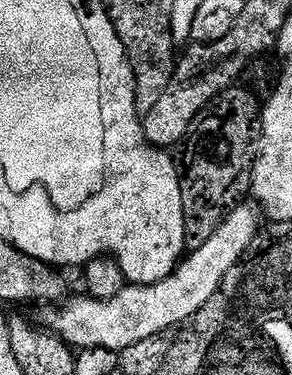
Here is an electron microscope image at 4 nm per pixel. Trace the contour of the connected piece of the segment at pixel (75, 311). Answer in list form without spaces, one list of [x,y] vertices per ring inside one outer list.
[[[244,207],[235,208],[224,219],[214,238],[210,238],[206,246],[195,249],[173,275],[156,284],[125,286],[117,296],[109,300],[94,300],[87,294],[81,294],[77,300],[65,299],[59,306],[51,309],[53,312],[48,316],[47,331],[59,336],[65,344],[76,350],[109,348],[118,354],[126,346],[142,342],[142,338],[167,333],[167,328],[172,328],[183,320],[184,323],[191,321],[196,312],[202,310],[202,306],[206,306],[210,298],[214,298],[232,267],[249,255],[248,247],[256,240],[256,231],[260,228],[260,220],[262,221],[261,213],[255,207]]]

